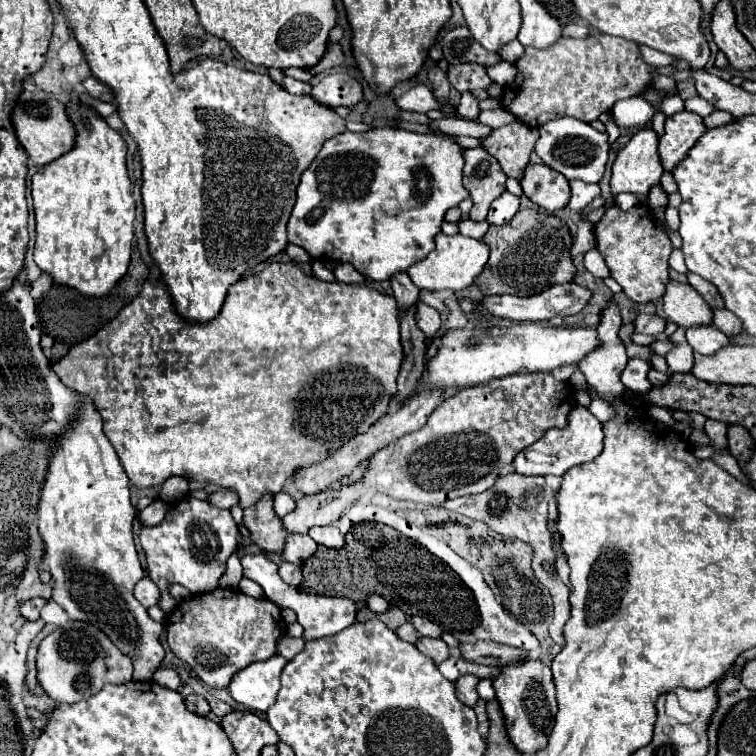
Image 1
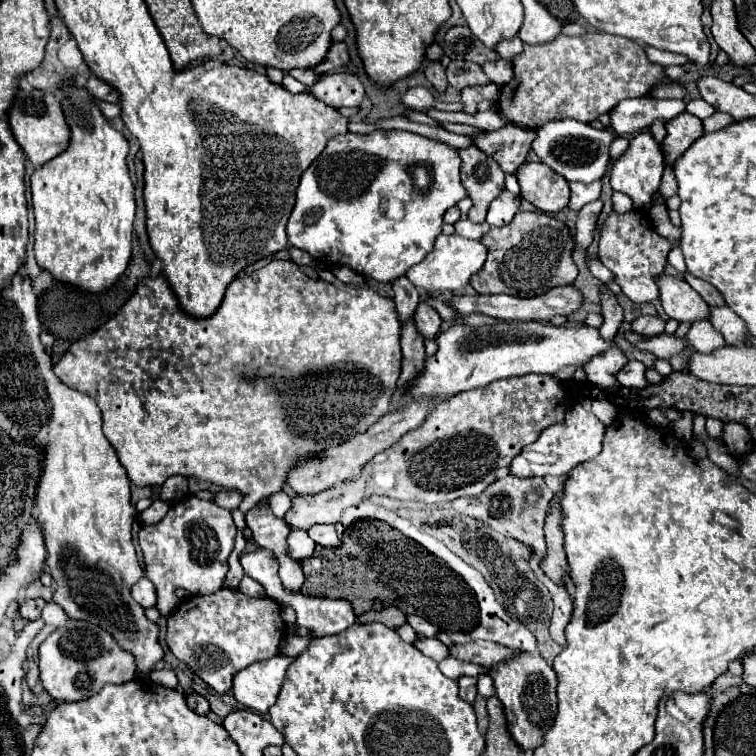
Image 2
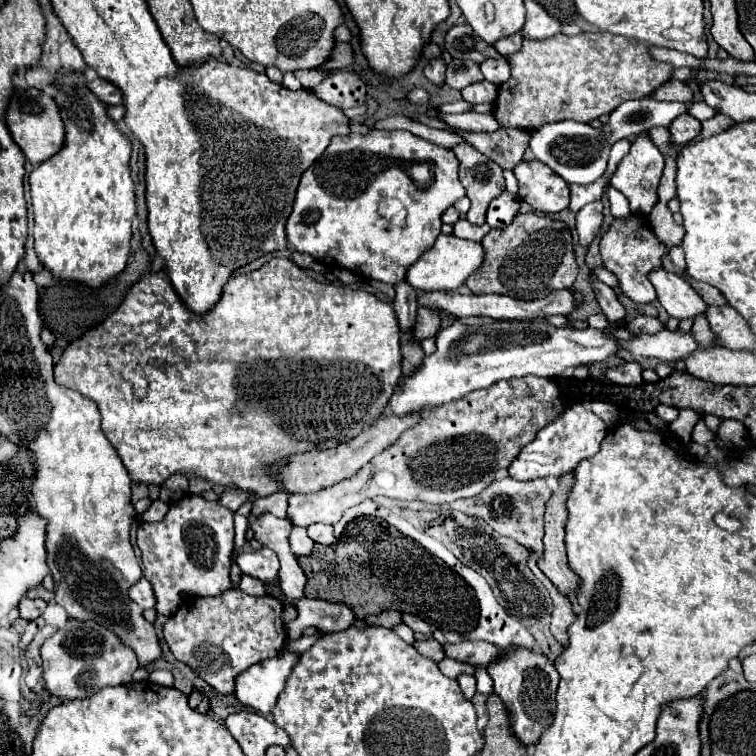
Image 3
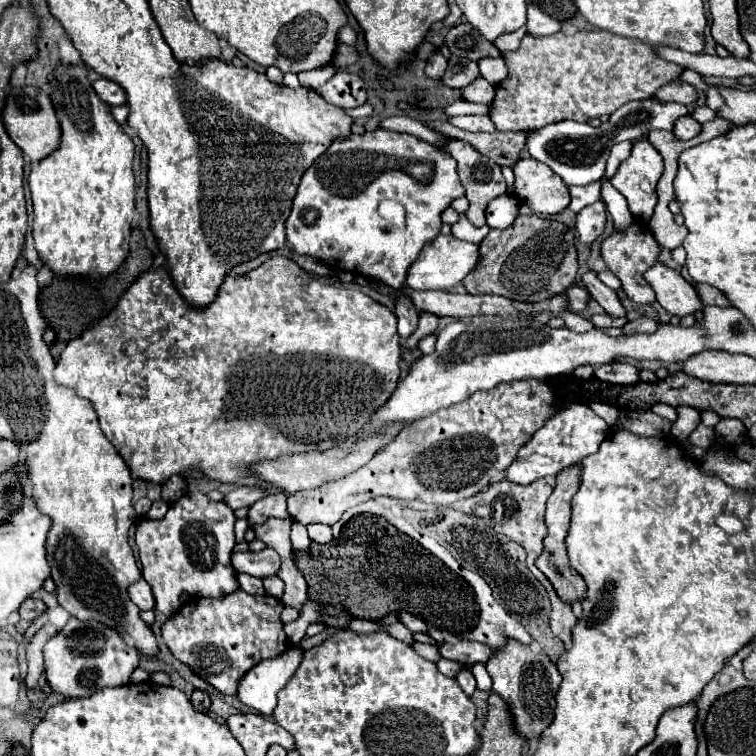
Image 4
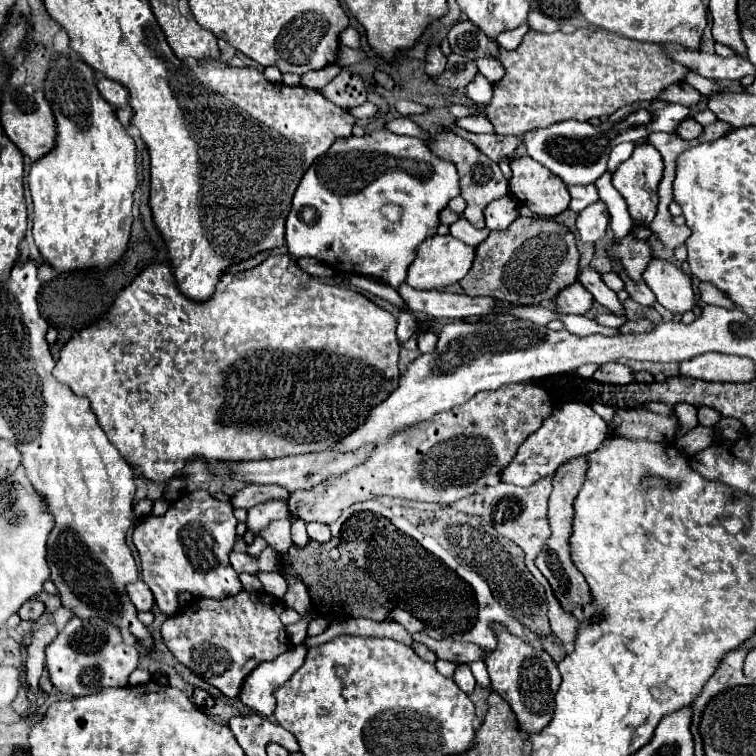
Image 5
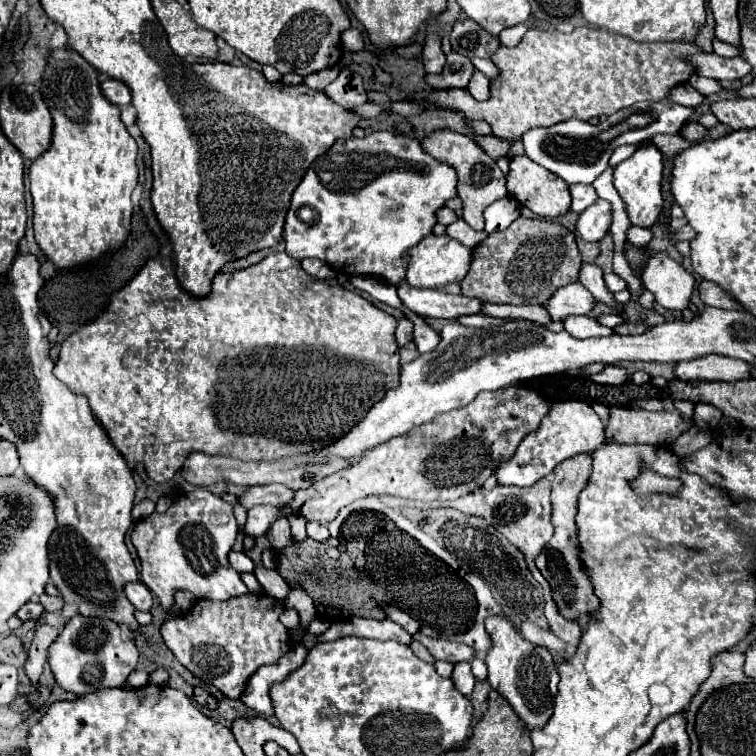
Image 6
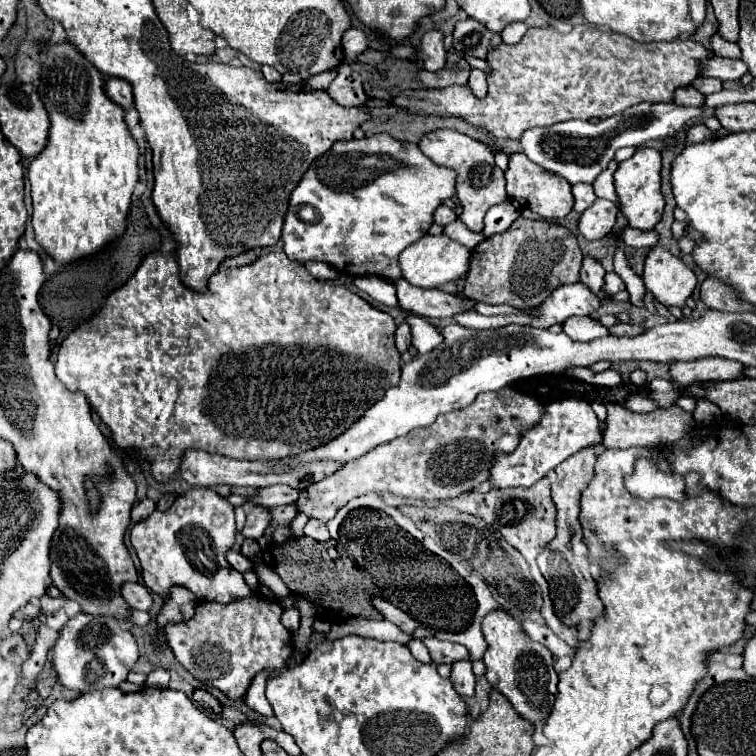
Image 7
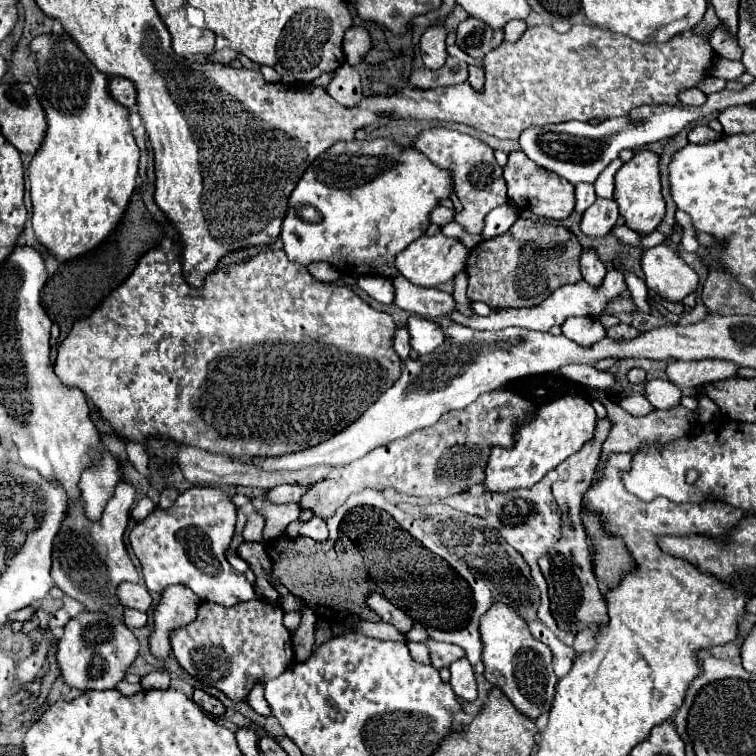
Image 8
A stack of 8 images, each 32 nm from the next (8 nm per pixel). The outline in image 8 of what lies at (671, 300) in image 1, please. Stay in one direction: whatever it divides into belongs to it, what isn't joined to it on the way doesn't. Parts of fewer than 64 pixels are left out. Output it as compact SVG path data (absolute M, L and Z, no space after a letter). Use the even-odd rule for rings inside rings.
M668 244L642 252L642 272L648 288L674 302L684 300L698 286L698 274Z

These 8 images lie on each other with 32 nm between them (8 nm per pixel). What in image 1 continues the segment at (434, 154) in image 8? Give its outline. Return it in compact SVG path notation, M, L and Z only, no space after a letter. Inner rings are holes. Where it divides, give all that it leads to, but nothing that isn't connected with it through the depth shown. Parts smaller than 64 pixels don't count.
M468 148L462 152L462 156L466 160L462 182L474 202L470 220L484 222L492 200L506 190L506 174L502 172L498 160L486 154L484 148Z

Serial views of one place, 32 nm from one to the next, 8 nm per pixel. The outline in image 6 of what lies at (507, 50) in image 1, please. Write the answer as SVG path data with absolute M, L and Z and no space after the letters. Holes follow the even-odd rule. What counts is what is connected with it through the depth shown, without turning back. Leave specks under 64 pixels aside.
M526 24L505 28L499 34L500 43L506 44L506 46L516 46L522 40L522 36L526 34L526 30L528 30Z

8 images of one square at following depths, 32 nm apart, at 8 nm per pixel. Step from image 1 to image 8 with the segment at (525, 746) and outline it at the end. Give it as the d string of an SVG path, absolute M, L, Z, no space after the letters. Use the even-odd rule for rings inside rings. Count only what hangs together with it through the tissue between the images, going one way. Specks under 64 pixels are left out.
M494 602L480 620L480 640L482 662L486 666L484 676L488 682L498 686L520 712L534 720L544 710L550 710L556 686L556 676L552 672L552 652L546 644L538 642L530 634L526 620L518 616L518 612L514 612L508 604Z

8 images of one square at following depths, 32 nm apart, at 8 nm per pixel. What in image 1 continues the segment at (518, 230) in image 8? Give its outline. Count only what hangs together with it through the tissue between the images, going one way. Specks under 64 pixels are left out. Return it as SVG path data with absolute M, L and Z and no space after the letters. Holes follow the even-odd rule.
M522 210L504 226L490 226L486 236L482 238L482 242L490 248L490 258L480 276L474 280L474 286L480 288L482 294L534 296L550 286L572 282L576 276L576 268L570 256L572 236L566 226L566 244L556 242L550 230L558 228L562 228L562 222L556 216L548 212L542 214L538 210Z

